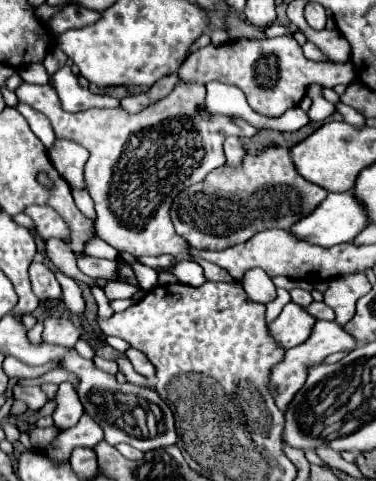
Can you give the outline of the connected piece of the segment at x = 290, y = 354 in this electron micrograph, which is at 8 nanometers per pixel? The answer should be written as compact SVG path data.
M317 320L317 324L311 330L311 336L299 344L287 350L287 356L283 362L279 362L273 370L271 370L271 394L275 396L275 404L285 412L289 402L293 400L293 396L303 388L305 380L307 380L307 370L313 368L315 364L321 364L329 354L333 352L351 352L355 350L359 344L357 340L337 322L327 322L327 320Z

